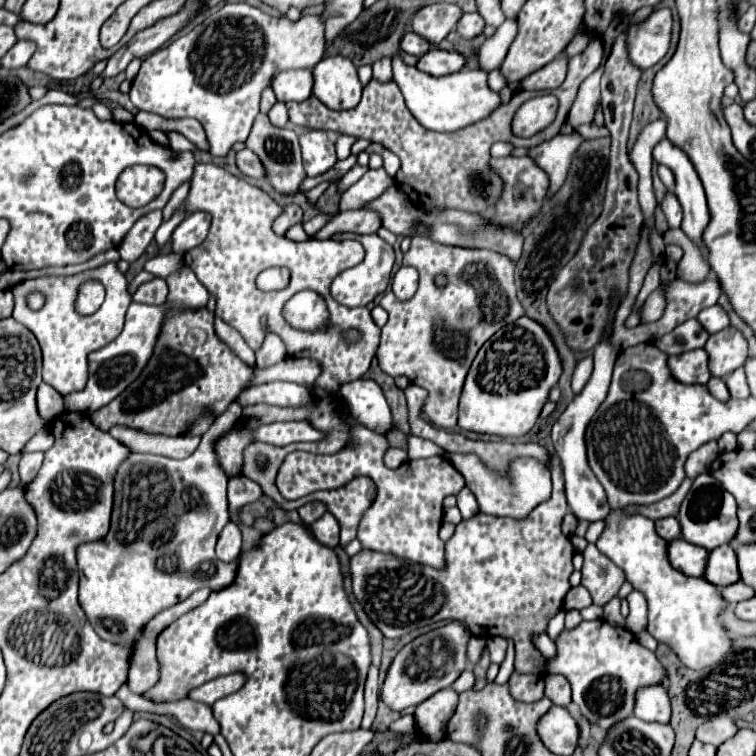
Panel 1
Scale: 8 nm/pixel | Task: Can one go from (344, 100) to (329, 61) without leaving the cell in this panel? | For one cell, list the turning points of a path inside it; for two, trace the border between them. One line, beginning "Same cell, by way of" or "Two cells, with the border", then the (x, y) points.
Same cell, by way of (345, 94)

